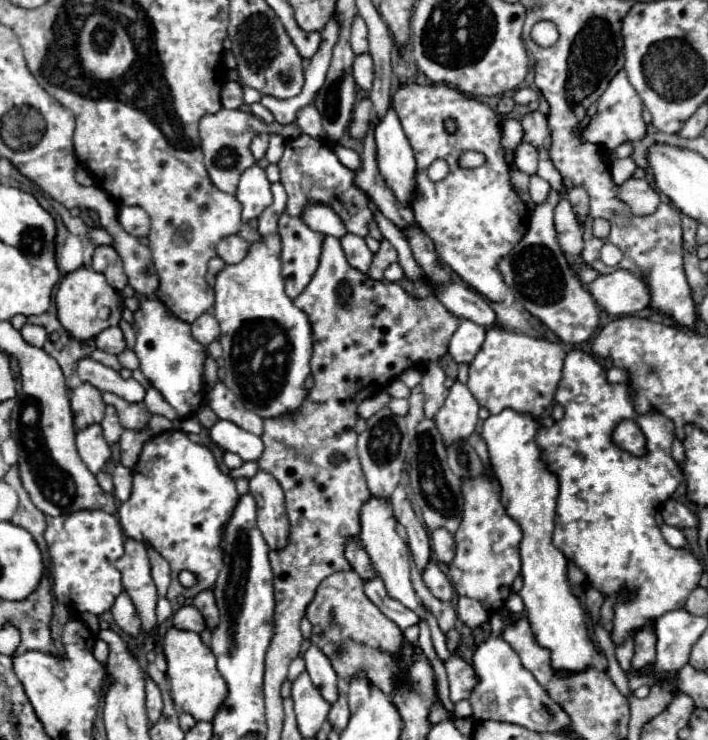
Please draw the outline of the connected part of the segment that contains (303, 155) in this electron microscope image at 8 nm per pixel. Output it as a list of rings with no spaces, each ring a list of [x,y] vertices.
[[[301,135],[297,139],[289,139],[285,143],[285,155],[277,163],[281,171],[281,185],[285,187],[289,201],[287,201],[287,213],[289,215],[301,215],[301,209],[309,203],[325,203],[331,205],[333,211],[343,219],[349,233],[367,235],[367,223],[373,219],[373,213],[369,211],[369,195],[353,185],[355,173],[349,171],[339,163],[333,149],[309,135]]]

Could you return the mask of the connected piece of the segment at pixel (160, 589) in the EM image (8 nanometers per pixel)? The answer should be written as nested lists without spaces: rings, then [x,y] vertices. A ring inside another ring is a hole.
[[[145,543],[145,547],[147,547],[147,553],[149,553],[151,577],[153,577],[155,585],[157,585],[157,593],[159,595],[165,595],[167,593],[167,587],[169,587],[169,581],[171,581],[171,577],[169,577],[169,563],[151,545]]]

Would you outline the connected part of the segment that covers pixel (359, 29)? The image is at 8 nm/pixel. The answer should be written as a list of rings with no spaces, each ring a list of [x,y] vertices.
[[[355,17],[353,19],[353,27],[351,27],[351,47],[355,51],[355,55],[361,55],[361,53],[367,53],[369,47],[367,47],[367,25],[361,17]]]

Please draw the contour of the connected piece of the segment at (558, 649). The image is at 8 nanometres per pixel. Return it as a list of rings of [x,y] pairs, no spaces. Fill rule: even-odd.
[[[505,409],[499,415],[491,415],[485,421],[481,433],[489,449],[493,473],[501,485],[501,495],[507,495],[507,515],[517,521],[523,531],[523,539],[519,545],[523,589],[519,591],[519,595],[525,601],[525,609],[529,613],[529,621],[539,645],[551,649],[551,663],[555,669],[607,669],[607,659],[595,649],[593,641],[587,635],[585,611],[579,605],[577,597],[571,593],[567,581],[567,559],[553,545],[553,521],[559,483],[557,477],[547,471],[545,463],[541,461],[541,451],[535,443],[537,427],[537,419]]]

